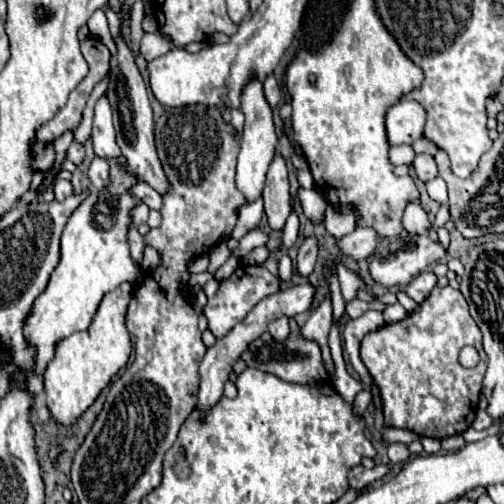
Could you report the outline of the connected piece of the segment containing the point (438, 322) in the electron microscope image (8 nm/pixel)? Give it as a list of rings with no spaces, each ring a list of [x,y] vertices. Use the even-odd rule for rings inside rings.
[[[435,286],[427,300],[421,304],[421,308],[409,314],[409,318],[367,334],[361,344],[361,358],[379,388],[385,412],[385,426],[407,428],[419,436],[443,440],[455,434],[463,434],[473,424],[481,394],[481,382],[487,368],[487,356],[481,346],[481,332],[475,320],[469,316],[469,306],[459,290],[453,290],[451,286]],[[465,344],[477,348],[481,356],[481,362],[475,368],[463,368],[457,362],[457,354]]]

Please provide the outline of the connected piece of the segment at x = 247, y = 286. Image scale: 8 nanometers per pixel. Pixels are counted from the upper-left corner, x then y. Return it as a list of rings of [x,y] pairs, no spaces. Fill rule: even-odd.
[[[241,266],[237,268],[227,280],[219,282],[219,290],[213,298],[209,298],[207,306],[203,308],[207,320],[209,320],[209,330],[215,334],[215,338],[223,338],[235,324],[239,324],[249,312],[251,308],[261,302],[265,296],[271,296],[273,292],[279,292],[281,284],[279,280],[263,266]]]

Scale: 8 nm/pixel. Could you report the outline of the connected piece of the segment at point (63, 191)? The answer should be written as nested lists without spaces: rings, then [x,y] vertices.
[[[59,178],[59,180],[55,182],[55,186],[53,186],[53,192],[55,192],[55,200],[57,200],[57,202],[61,202],[61,200],[65,200],[67,196],[71,196],[71,194],[73,194],[73,186],[71,186],[71,182],[69,182],[69,180]]]

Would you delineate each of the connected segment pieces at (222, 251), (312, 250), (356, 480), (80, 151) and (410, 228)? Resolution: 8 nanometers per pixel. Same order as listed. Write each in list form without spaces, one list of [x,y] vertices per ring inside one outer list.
[[[224,241],[219,242],[209,252],[210,264],[207,271],[212,275],[221,267],[231,255],[230,249]]]
[[[305,238],[305,242],[299,248],[299,256],[297,256],[297,274],[299,276],[309,276],[315,268],[315,260],[317,260],[317,240],[315,238]]]
[[[377,464],[371,470],[367,470],[363,466],[355,466],[349,472],[349,486],[355,488],[355,490],[365,490],[365,488],[369,488],[371,484],[375,484],[379,478],[383,478],[389,472],[391,472],[389,464]]]
[[[73,142],[73,144],[69,146],[67,158],[69,158],[73,164],[81,164],[81,162],[83,162],[83,158],[85,158],[85,148],[83,148],[83,144]]]
[[[409,204],[403,214],[403,228],[409,234],[429,234],[431,222],[421,204]]]

